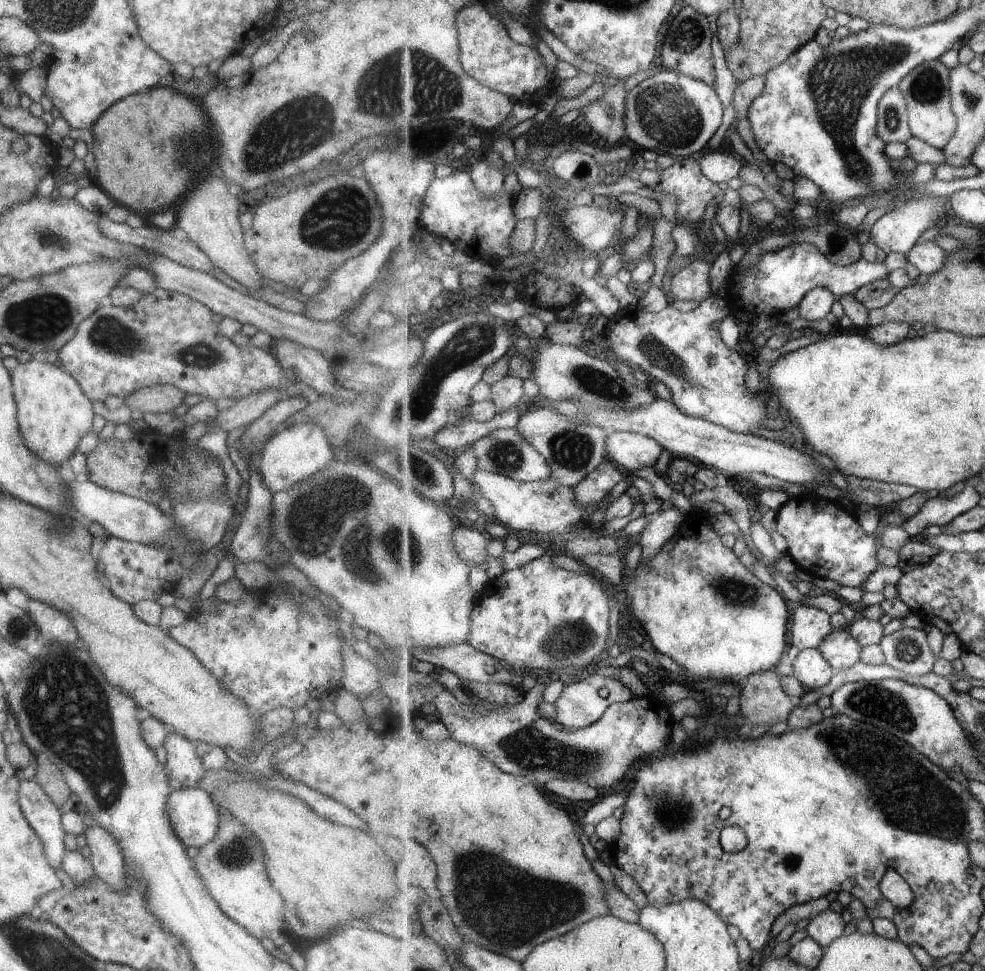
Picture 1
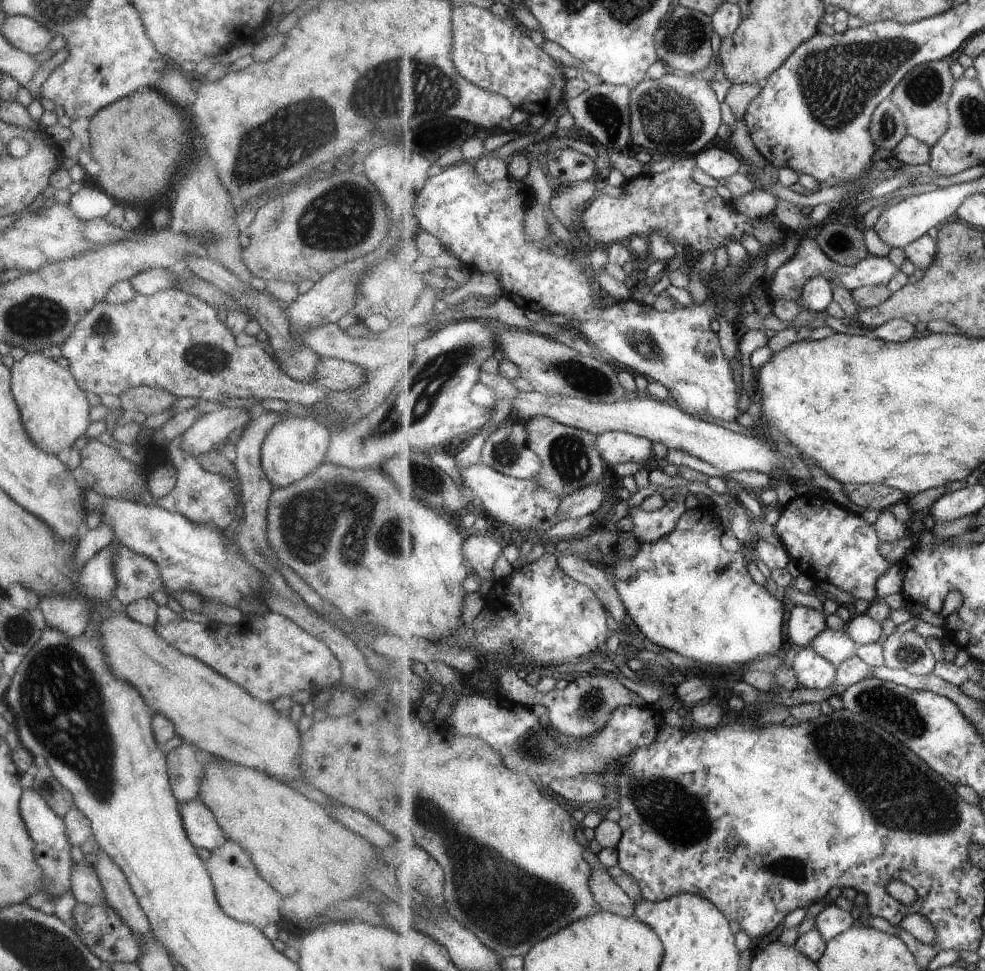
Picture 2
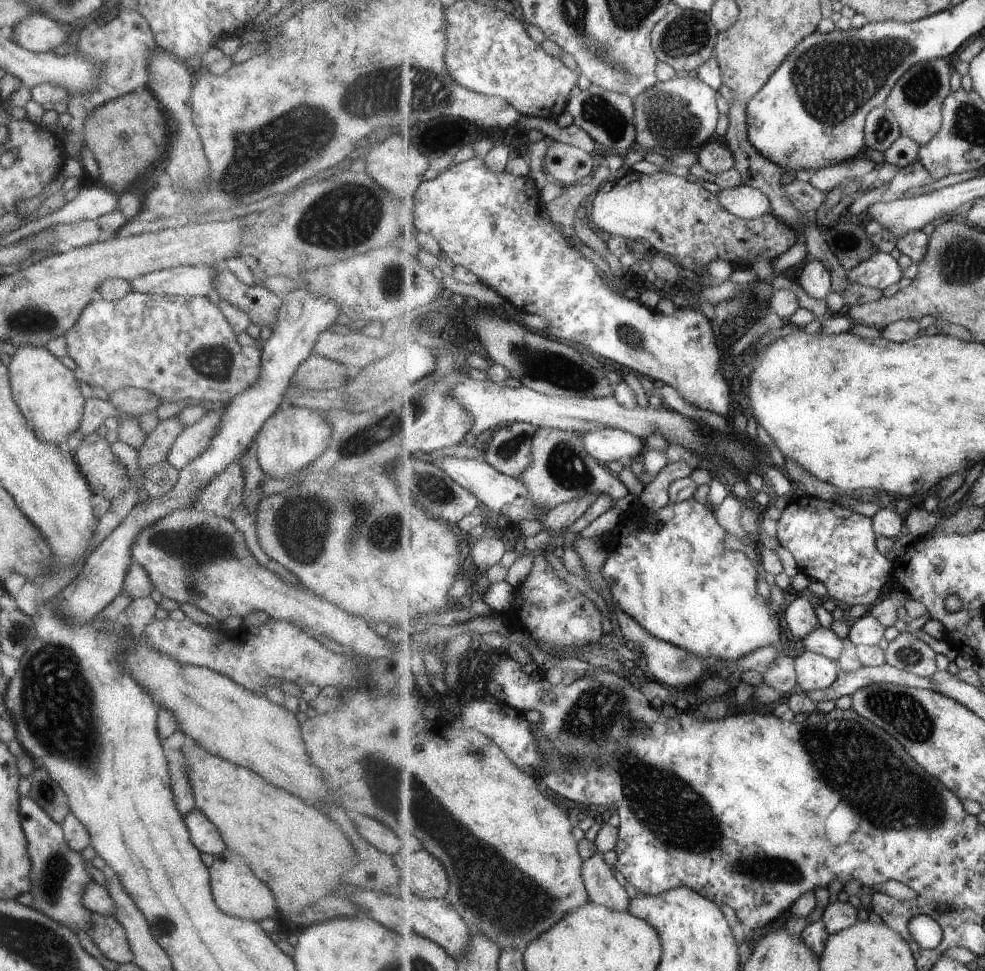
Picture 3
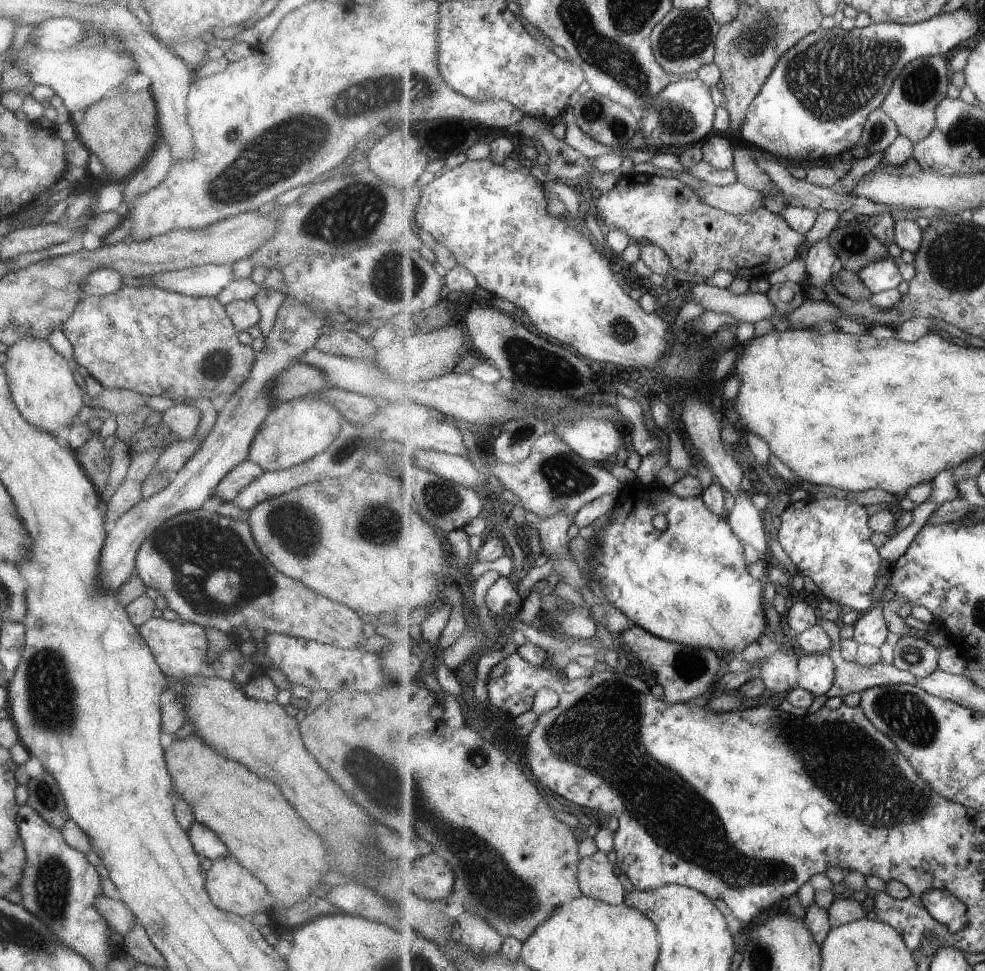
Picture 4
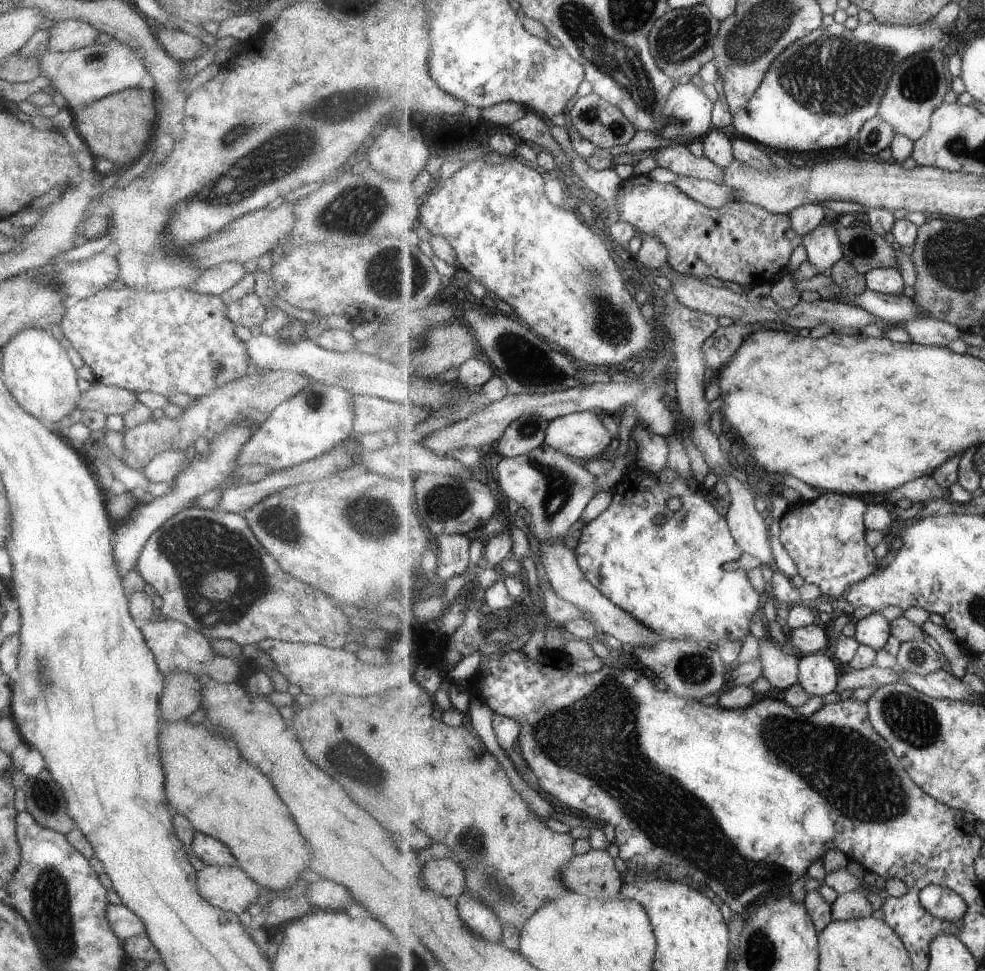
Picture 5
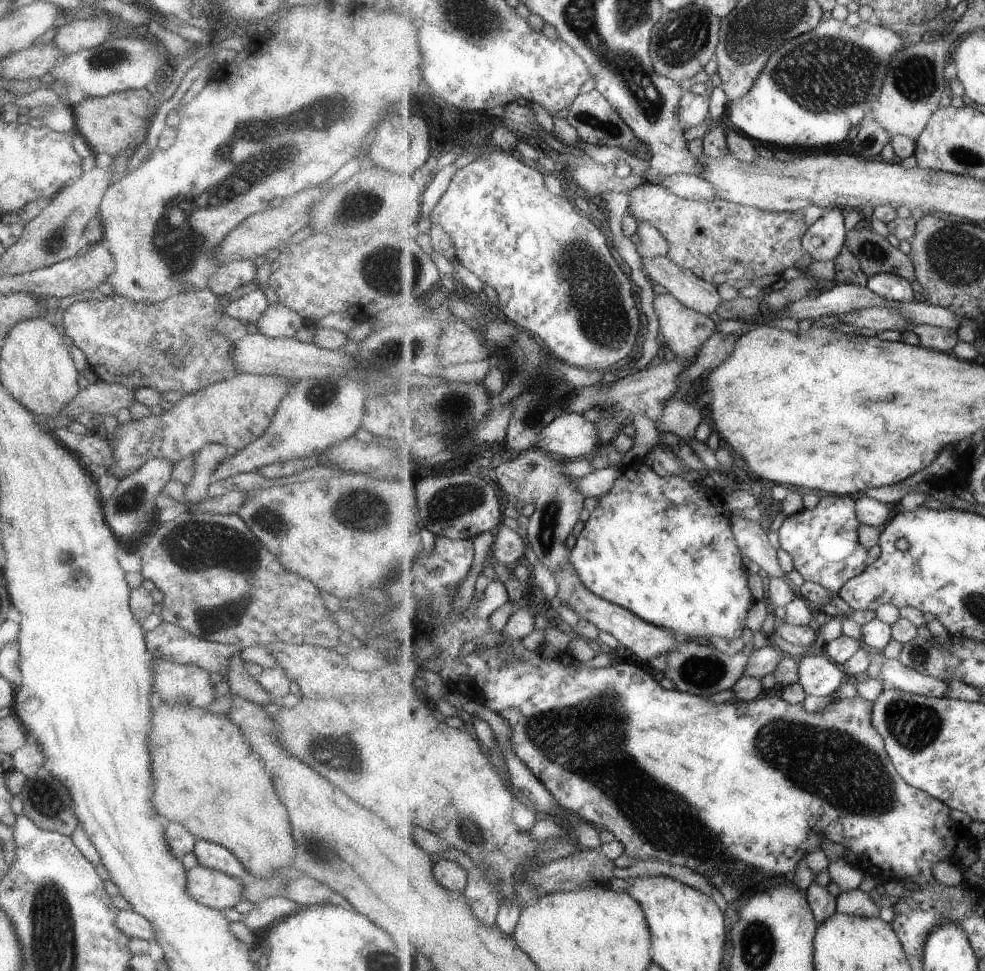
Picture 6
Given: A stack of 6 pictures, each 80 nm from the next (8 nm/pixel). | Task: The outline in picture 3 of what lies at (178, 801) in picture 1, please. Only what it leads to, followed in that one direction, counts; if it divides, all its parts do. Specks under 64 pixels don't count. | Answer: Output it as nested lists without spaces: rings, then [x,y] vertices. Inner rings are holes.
[[[193,807],[182,819],[191,844],[199,852],[205,852],[214,857],[226,847],[215,826],[199,809]]]

